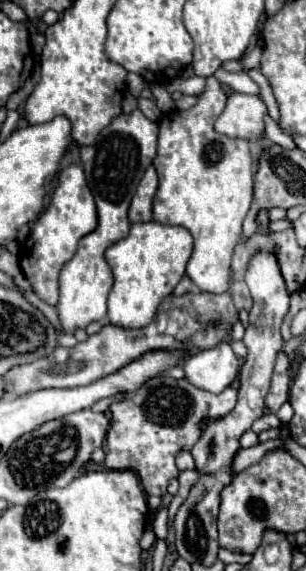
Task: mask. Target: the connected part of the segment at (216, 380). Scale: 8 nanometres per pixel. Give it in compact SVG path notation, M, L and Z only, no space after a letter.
M227 341L217 343L211 349L199 349L183 361L185 377L195 385L211 393L221 393L239 375L239 359Z

